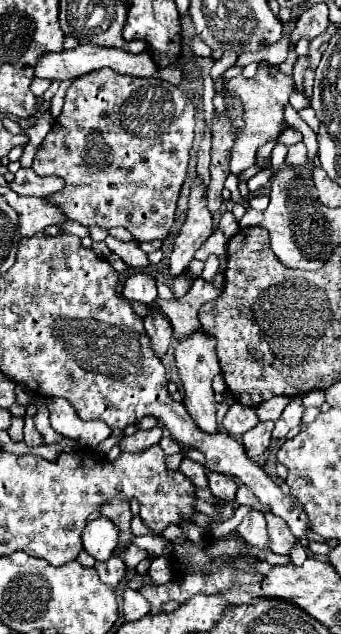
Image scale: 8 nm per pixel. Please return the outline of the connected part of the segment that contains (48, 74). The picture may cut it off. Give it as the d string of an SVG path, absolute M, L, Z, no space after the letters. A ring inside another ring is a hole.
M80 44L72 50L62 50L60 54L42 54L42 60L38 60L38 66L34 68L34 74L38 78L48 78L48 80L64 80L64 78L78 78L84 76L92 70L98 68L112 68L118 74L130 74L130 76L142 76L142 78L162 78L174 86L180 84L184 72L178 64L172 64L168 68L158 68L150 56L150 52L142 52L142 54L128 54L126 50L120 48L102 48L102 46L92 46L92 44Z

